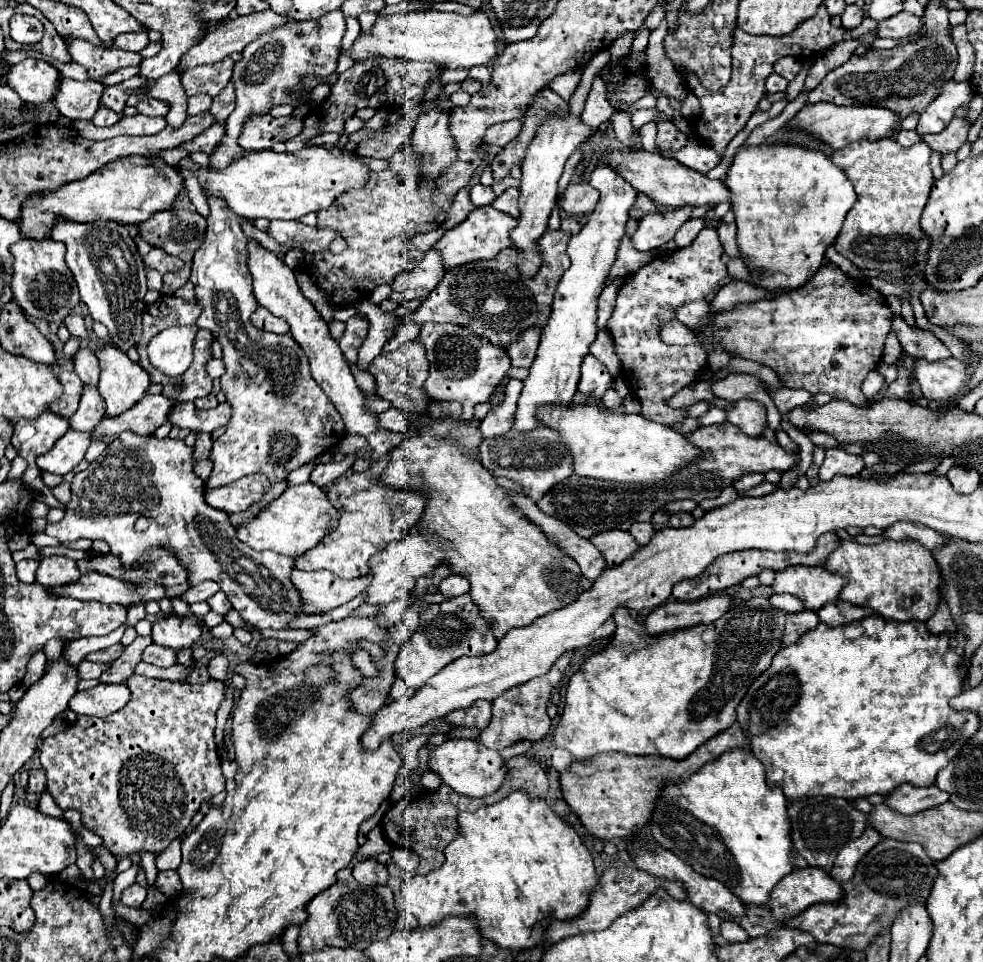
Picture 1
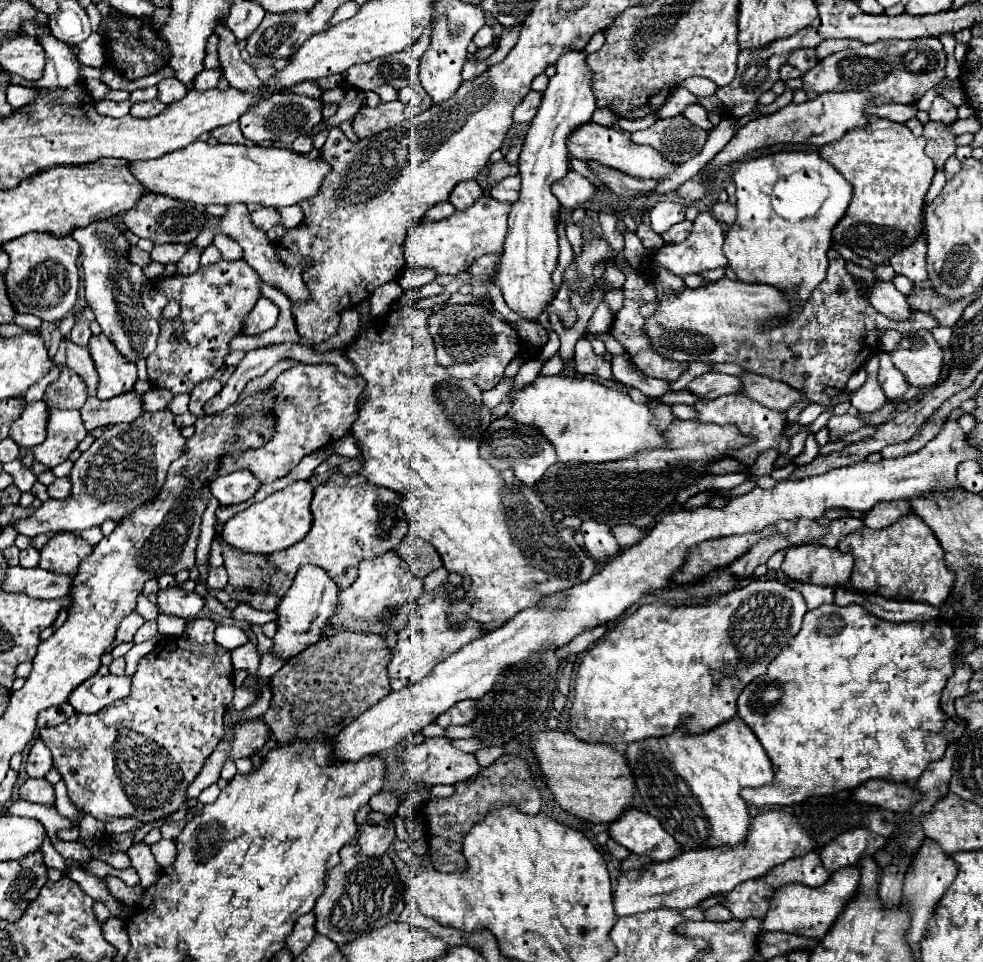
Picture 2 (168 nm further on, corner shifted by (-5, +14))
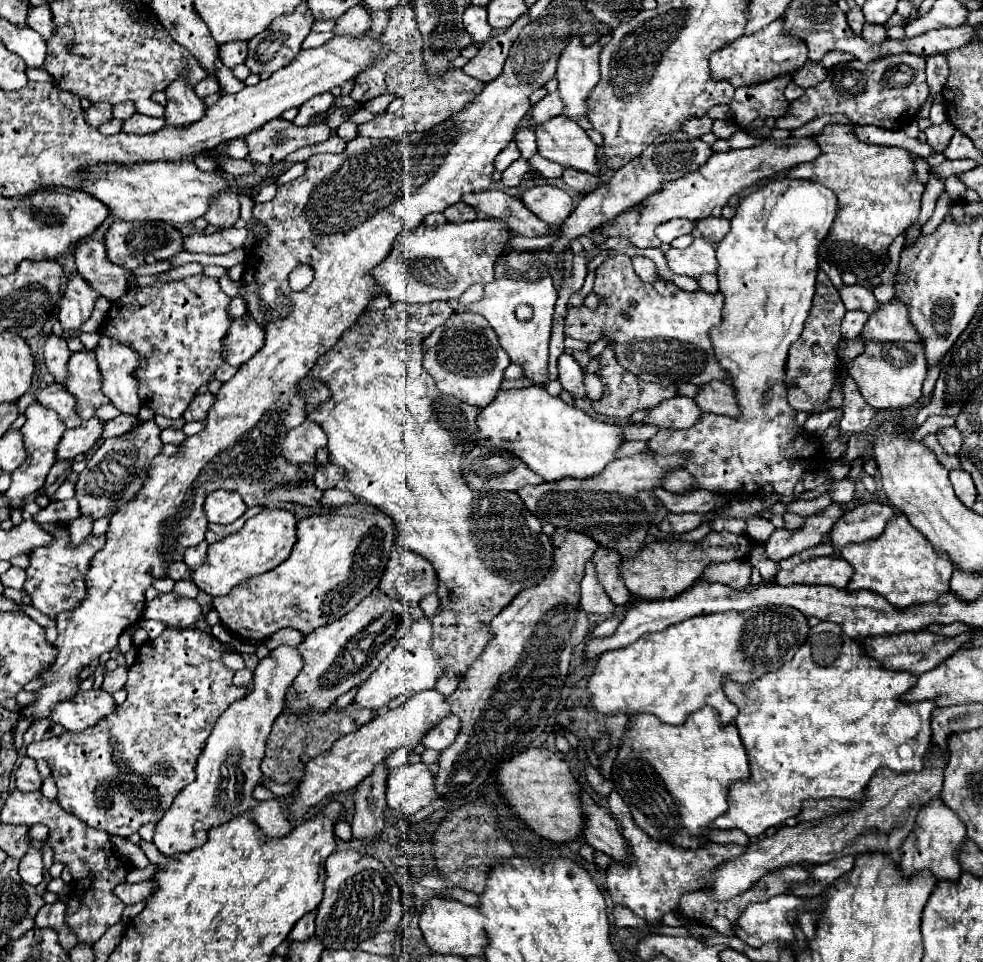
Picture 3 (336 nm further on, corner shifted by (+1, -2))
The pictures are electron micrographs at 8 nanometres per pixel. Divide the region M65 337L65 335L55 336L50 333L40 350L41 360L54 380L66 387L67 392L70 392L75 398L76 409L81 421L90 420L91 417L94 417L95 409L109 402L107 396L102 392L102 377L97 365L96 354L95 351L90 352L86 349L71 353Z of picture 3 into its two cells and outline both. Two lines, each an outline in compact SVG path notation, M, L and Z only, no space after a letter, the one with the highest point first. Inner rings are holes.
M50 333L40 350L42 362L58 382L67 379L67 362L72 355L65 337L65 335L55 336Z
M84 349L72 353L67 362L67 371L67 379L60 383L75 398L81 421L90 420L95 409L109 402L102 392L102 377L95 351Z

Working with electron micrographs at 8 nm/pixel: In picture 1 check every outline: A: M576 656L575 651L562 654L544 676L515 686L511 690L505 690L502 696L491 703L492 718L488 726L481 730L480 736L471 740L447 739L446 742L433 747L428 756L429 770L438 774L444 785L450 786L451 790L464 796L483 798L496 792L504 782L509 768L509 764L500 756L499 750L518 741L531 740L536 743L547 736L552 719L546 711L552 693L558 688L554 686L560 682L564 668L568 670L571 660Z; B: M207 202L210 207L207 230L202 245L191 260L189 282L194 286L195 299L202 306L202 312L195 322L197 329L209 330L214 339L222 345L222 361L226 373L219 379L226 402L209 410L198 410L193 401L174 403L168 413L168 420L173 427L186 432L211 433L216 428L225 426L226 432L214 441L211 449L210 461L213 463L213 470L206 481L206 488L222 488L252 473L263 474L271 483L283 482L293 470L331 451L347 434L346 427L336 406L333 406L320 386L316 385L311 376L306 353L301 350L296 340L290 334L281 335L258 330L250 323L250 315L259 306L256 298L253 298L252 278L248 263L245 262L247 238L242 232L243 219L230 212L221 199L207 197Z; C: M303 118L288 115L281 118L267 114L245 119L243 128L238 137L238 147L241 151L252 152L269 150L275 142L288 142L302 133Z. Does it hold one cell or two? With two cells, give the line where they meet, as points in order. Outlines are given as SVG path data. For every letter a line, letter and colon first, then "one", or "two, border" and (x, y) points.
A: two, border (472, 739), (490, 749), (498, 751)
B: two, border (226, 400), (230, 406), (230, 416), (226, 425)
C: one

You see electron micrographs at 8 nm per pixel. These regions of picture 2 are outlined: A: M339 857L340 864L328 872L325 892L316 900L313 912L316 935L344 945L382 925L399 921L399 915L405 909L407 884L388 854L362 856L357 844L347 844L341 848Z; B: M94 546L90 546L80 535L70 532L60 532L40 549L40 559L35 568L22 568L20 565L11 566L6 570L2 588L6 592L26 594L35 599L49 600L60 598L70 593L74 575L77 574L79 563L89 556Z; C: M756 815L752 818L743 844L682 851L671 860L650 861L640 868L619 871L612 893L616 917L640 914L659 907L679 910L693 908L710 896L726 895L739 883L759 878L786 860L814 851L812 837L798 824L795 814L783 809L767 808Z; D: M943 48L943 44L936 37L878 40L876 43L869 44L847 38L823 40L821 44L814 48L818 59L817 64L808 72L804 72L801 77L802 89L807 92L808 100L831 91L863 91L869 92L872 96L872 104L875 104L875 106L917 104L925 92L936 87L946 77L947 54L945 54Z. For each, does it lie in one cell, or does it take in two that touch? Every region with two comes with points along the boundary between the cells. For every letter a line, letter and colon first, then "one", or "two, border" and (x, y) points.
A: one
B: two, border (38, 564), (40, 567), (56, 573), (73, 575)
C: one
D: two, border (863, 42), (858, 48), (840, 49), (818, 60)

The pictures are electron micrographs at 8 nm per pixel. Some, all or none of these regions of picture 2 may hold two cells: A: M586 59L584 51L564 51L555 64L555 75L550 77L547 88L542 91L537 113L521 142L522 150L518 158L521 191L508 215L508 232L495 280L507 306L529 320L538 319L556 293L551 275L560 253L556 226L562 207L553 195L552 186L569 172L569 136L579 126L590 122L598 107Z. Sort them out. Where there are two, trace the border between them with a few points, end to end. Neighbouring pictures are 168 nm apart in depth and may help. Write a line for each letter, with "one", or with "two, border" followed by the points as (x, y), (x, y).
A: one

